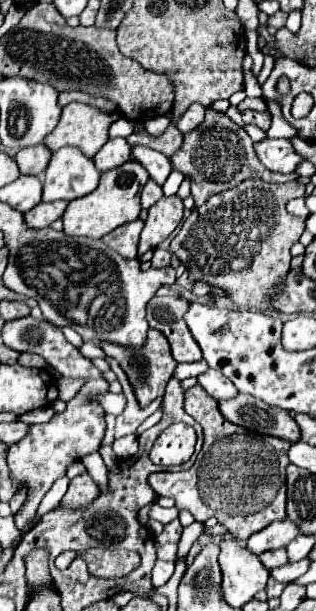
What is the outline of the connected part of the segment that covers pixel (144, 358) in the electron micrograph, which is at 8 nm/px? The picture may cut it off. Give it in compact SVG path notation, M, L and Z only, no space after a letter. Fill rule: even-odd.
M149 330L147 342L141 348L125 348L125 346L119 346L119 344L113 344L113 342L99 342L99 346L101 346L101 350L105 352L107 358L113 358L113 360L119 362L119 366L127 374L129 384L133 386L135 398L137 398L141 408L149 406L155 398L165 394L165 386L167 386L169 378L173 376L177 362L175 362L175 358L171 358L167 338L163 334L159 334L159 330Z

